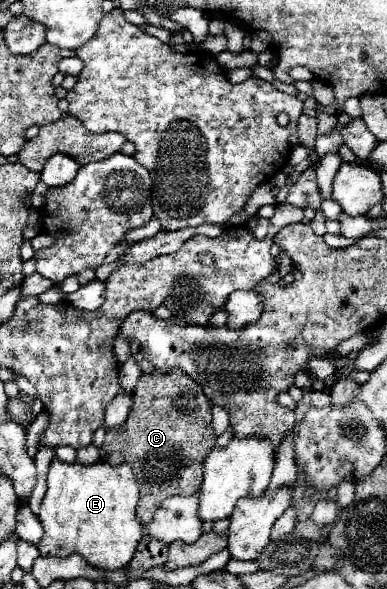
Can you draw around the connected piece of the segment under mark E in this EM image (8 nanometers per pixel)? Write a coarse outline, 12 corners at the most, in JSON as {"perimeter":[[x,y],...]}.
{"perimeter":[[58,458],[40,556],[120,570],[144,536],[128,464]]}

